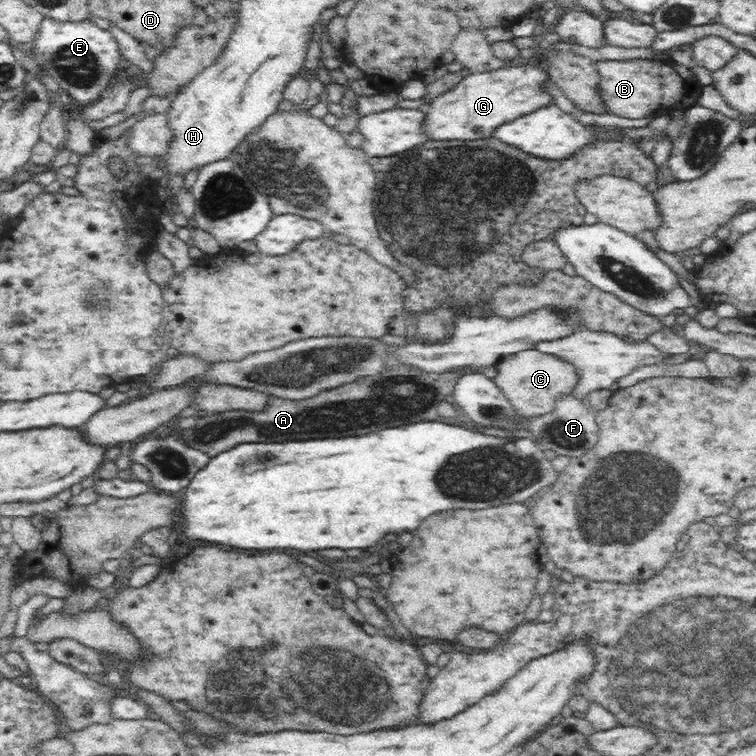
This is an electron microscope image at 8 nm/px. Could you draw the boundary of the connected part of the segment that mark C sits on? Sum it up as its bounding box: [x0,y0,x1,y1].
[493,348,578,422]

